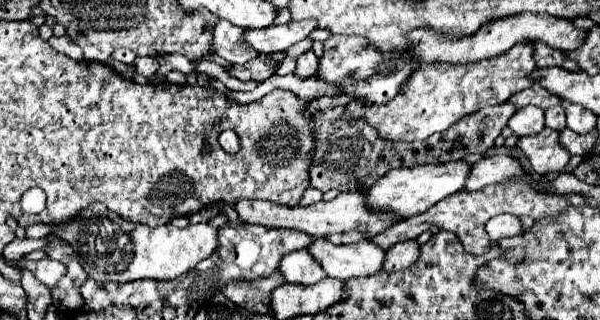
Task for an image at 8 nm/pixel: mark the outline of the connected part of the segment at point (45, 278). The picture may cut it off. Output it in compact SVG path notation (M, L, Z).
M44 258L44 260L26 260L24 268L28 268L42 284L46 284L48 288L52 288L66 272L66 266L62 262L56 262L52 258Z

